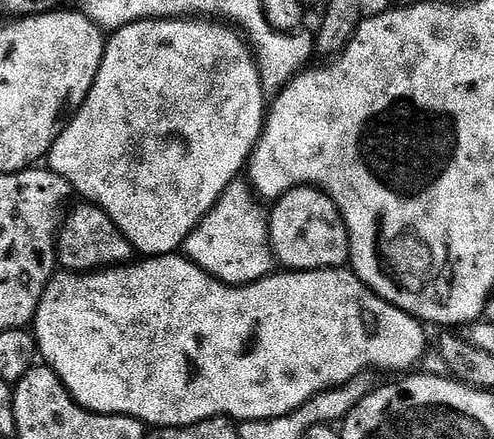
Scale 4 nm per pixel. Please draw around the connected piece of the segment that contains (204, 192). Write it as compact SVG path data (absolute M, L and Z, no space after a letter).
M198 16L193 20L190 18L151 18L148 22L133 22L128 24L124 28L113 31L109 35L106 51L104 52L104 60L100 64L100 72L96 72L96 80L92 84L92 88L88 92L88 96L84 100L84 104L78 111L74 113L73 118L67 121L66 126L62 129L62 135L55 140L54 146L50 149L48 155L49 169L54 170L60 176L64 176L64 180L68 180L71 191L75 195L78 194L79 199L85 200L89 205L99 206L104 212L108 212L108 216L112 216L112 220L116 224L116 228L120 228L120 232L124 232L124 236L133 244L135 251L142 256L157 256L160 254L173 254L181 251L186 245L186 238L192 233L198 225L202 222L203 216L211 210L216 204L216 200L224 192L224 188L228 188L230 182L235 181L239 177L238 174L247 169L250 161L250 155L254 153L254 147L258 144L258 137L262 134L262 128L264 125L264 115L268 110L268 98L262 95L262 89L264 89L264 83L260 72L258 71L258 64L254 56L254 51L247 39L243 37L241 33L233 25L227 24L222 20L207 20L205 17Z

